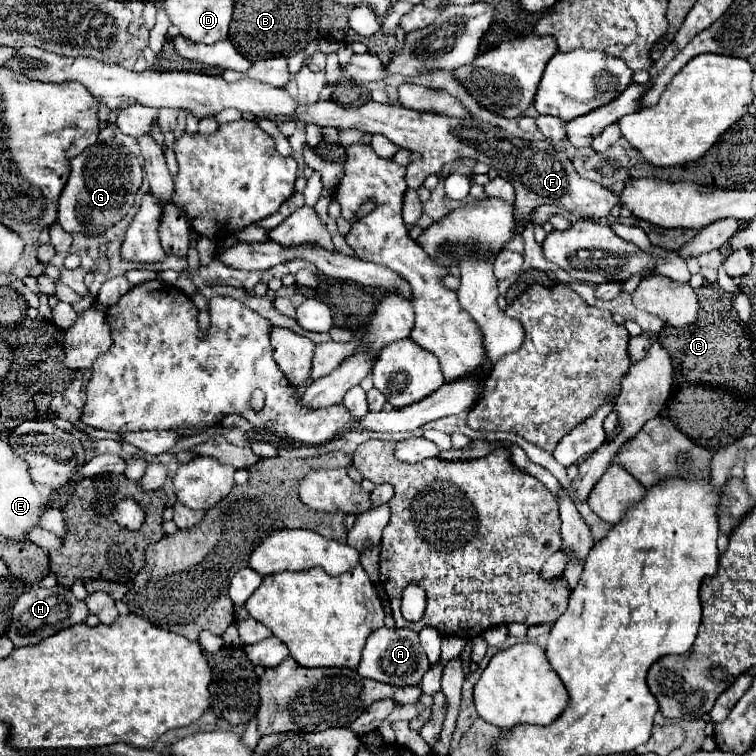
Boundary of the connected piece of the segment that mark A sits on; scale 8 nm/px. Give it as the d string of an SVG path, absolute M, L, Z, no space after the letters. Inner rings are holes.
M381 627L371 633L371 637L365 643L365 651L361 655L357 673L361 677L379 681L379 683L391 683L395 687L407 687L407 685L419 685L421 677L425 675L429 667L429 659L419 643L419 637L411 629L389 629Z

